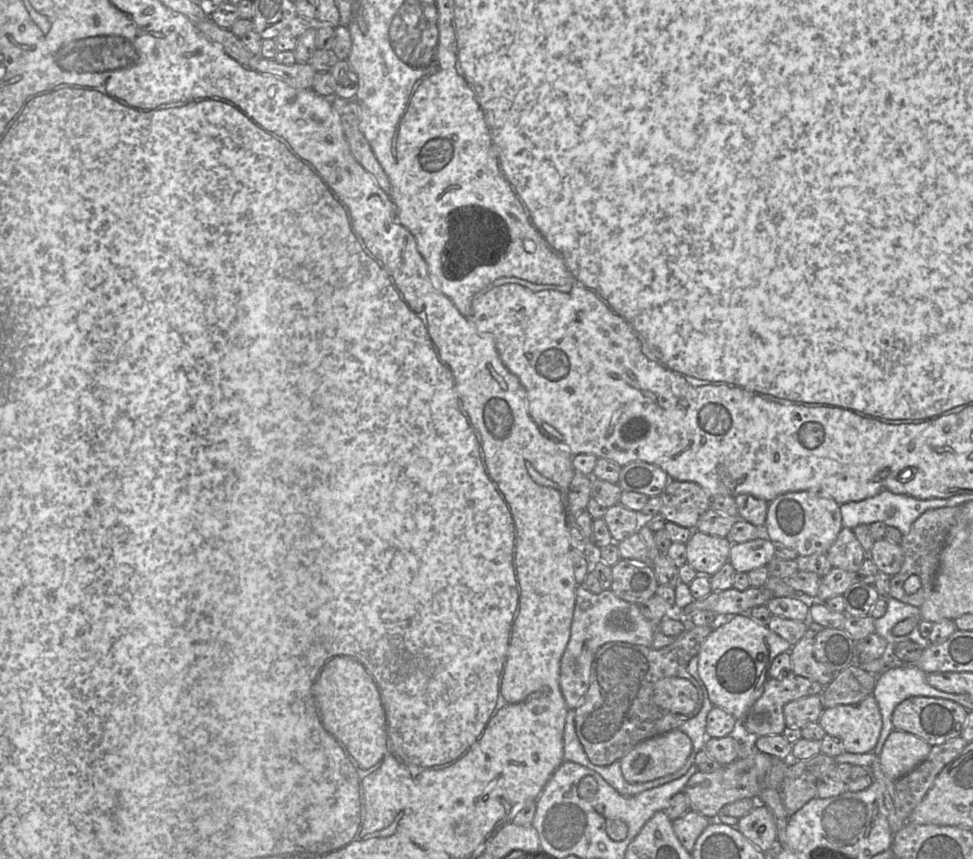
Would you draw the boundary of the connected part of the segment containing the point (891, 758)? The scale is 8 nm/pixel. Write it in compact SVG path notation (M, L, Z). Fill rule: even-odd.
M894 729L886 739L878 760L884 773L896 781L923 762L931 748L916 735Z

